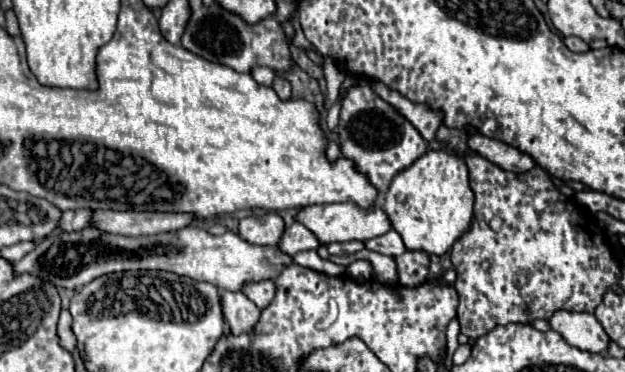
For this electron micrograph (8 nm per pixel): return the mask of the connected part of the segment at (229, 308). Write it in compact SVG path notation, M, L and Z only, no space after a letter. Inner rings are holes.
M222 292L222 308L226 324L234 336L252 332L260 318L260 308L242 292Z

